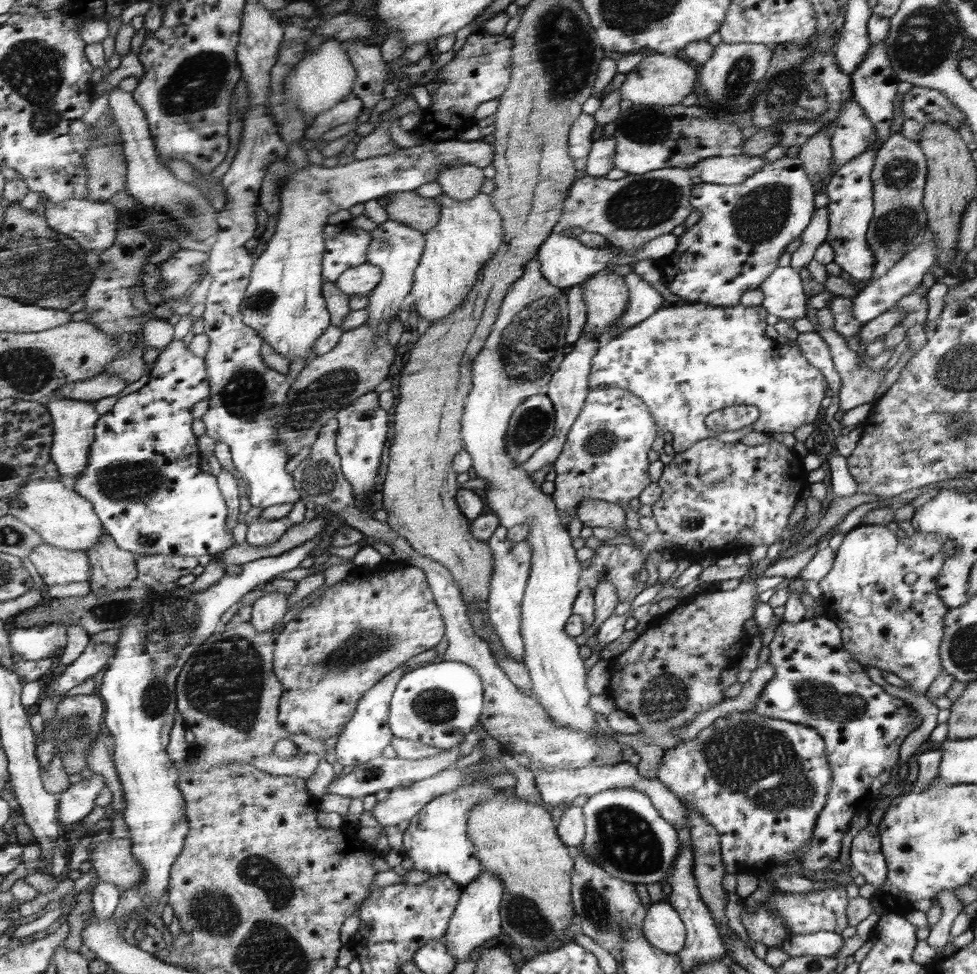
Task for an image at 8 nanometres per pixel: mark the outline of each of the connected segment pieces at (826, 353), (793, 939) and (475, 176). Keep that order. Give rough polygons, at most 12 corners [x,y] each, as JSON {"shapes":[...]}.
{"shapes":[[[816,331],[799,333],[796,344],[838,392],[841,378],[830,349]],[[818,931],[789,936],[780,946],[791,958],[833,957],[842,935]],[[450,166],[436,182],[454,200],[471,200],[487,179],[482,169]]]}

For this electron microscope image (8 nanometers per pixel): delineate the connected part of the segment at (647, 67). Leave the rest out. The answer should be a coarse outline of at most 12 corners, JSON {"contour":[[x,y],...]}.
{"contour":[[648,54],[619,88],[633,104],[674,106],[698,72],[674,54]]}

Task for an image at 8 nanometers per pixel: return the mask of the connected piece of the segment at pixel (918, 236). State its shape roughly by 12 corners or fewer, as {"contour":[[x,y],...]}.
{"contour":[[896,131],[872,170],[866,286],[920,247],[928,158]]}

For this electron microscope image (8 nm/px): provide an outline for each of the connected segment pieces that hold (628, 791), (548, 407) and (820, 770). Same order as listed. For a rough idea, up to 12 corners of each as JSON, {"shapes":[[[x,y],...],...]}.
{"shapes":[[[646,793],[583,806],[577,846],[624,881],[668,880],[681,844]],[[546,393],[526,399],[509,420],[506,449],[524,464],[556,432]],[[734,712],[657,778],[727,873],[797,860],[832,790],[804,724]]]}

